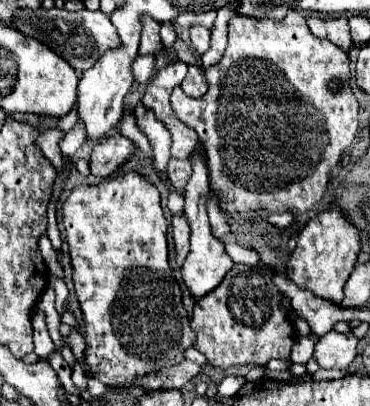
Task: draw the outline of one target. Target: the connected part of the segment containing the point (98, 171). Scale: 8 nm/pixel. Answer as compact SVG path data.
M115 133L113 137L105 137L99 145L95 145L95 149L91 153L89 169L93 175L107 177L117 167L121 167L129 159L131 153L133 153L131 139L123 137L121 133Z

